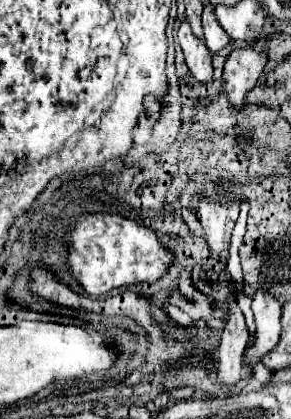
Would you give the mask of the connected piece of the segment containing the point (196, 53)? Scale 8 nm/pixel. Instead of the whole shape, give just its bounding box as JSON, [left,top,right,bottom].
[177,19,213,83]

